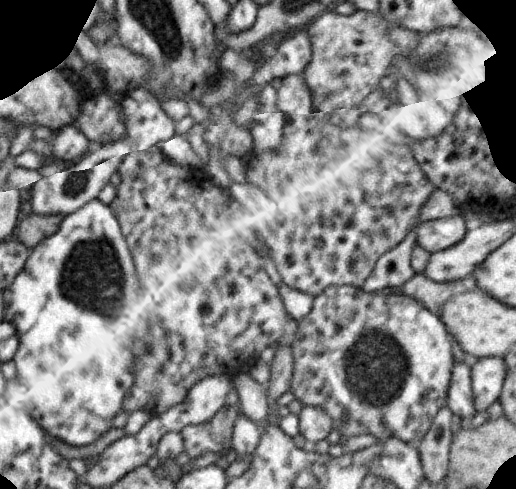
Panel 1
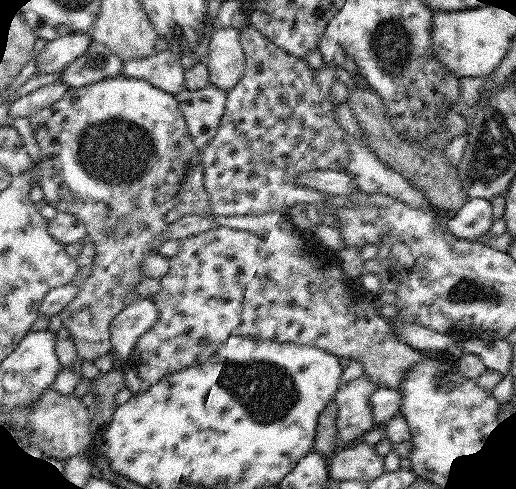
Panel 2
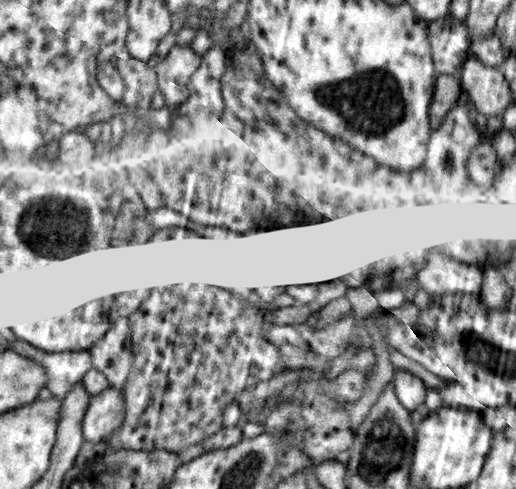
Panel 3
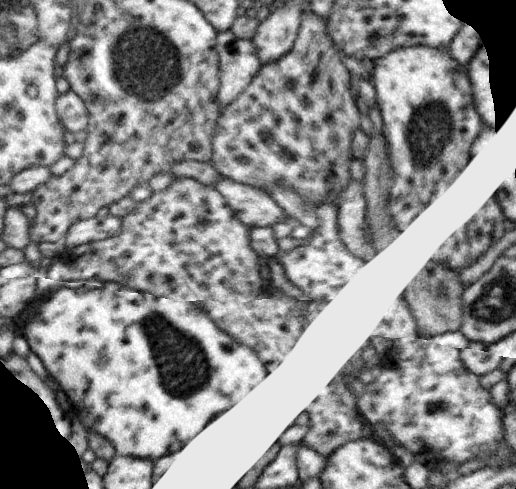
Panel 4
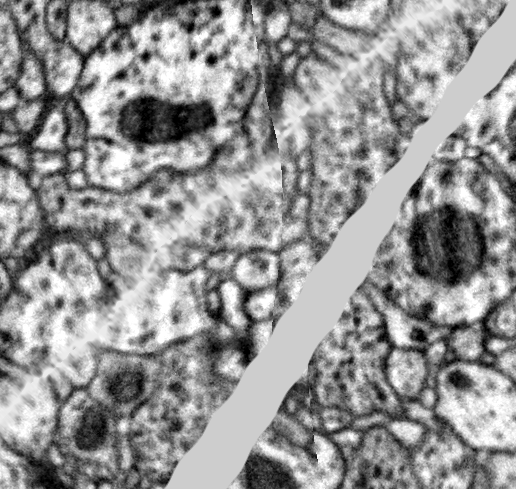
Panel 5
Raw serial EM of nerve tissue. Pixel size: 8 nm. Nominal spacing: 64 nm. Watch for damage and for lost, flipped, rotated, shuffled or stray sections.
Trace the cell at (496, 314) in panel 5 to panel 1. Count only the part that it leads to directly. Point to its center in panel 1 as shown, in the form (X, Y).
(461, 401)

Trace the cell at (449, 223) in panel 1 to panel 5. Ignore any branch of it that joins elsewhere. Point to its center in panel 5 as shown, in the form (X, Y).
(407, 366)

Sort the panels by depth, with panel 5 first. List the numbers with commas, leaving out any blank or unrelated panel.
5, 4, 2, 3, 1

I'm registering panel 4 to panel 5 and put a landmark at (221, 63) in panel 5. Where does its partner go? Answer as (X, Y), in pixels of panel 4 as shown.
(96, 325)

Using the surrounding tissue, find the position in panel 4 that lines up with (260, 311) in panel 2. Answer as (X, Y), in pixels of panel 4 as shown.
(177, 290)

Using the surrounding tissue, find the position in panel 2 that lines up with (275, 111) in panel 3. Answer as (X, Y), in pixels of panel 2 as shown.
(189, 357)

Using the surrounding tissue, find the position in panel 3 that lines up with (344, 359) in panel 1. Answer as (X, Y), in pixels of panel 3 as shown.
(81, 213)

